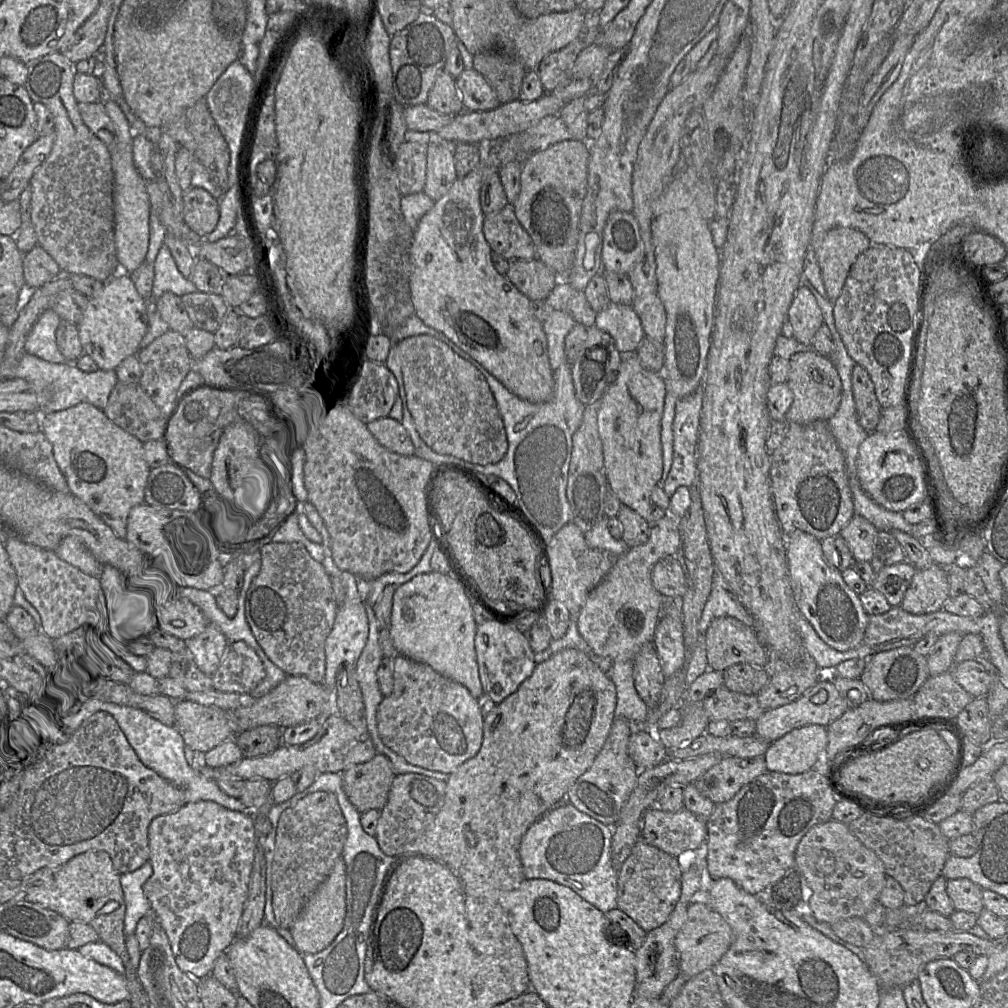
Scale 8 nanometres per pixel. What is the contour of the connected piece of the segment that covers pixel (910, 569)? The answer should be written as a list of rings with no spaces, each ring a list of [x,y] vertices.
[[[907,560],[885,565],[875,574],[871,587],[882,593],[891,607],[900,606],[915,572],[916,568]]]

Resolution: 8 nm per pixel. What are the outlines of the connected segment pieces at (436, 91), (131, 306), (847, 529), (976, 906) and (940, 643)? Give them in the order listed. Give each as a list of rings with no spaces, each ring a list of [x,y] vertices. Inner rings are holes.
[[[444,70],[439,71],[429,91],[426,105],[446,115],[457,115],[465,111],[456,79]]]
[[[120,272],[103,283],[104,287],[100,294],[88,300],[87,307],[77,327],[84,354],[90,356],[99,369],[115,370],[125,358],[137,355],[140,350],[140,343],[148,330],[147,301],[138,294],[127,273]]]
[[[854,515],[840,531],[855,561],[870,562],[874,556],[877,528],[866,518]]]
[[[968,878],[947,880],[946,892],[955,910],[978,915],[983,909],[982,888]]]
[[[957,632],[943,634],[926,655],[929,676],[936,676],[950,671],[954,665],[954,656],[963,635]]]

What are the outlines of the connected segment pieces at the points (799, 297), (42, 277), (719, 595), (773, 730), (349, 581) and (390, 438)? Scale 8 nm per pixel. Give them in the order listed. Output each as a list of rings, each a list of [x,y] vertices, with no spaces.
[[[800,285],[787,312],[793,336],[805,345],[812,345],[817,330],[824,323],[822,311],[810,289]]]
[[[36,245],[23,256],[23,274],[29,289],[37,289],[63,275],[56,261],[40,246]]]
[[[714,563],[714,578],[711,593],[705,603],[698,623],[700,633],[705,633],[715,618],[723,616],[735,617],[747,626],[755,628],[753,617],[733,595]]]
[[[822,673],[819,680],[796,700],[776,708],[765,710],[757,719],[755,734],[772,743],[798,727],[812,724],[826,727],[841,717],[847,710],[846,701],[842,698],[832,681],[832,673]]]
[[[343,572],[341,583],[345,588],[345,600],[338,604],[333,626],[325,640],[325,675],[322,685],[334,689],[336,674],[343,665],[356,664],[365,645],[368,634],[368,621],[360,595],[356,594],[356,580],[352,573]]]
[[[383,416],[374,420],[364,420],[364,423],[373,437],[389,451],[404,456],[414,455],[410,436],[398,420]]]

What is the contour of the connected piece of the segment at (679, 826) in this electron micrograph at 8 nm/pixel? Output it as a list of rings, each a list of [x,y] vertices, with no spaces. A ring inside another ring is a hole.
[[[654,806],[643,814],[641,837],[651,846],[677,857],[705,842],[706,822],[685,808],[672,813]]]

